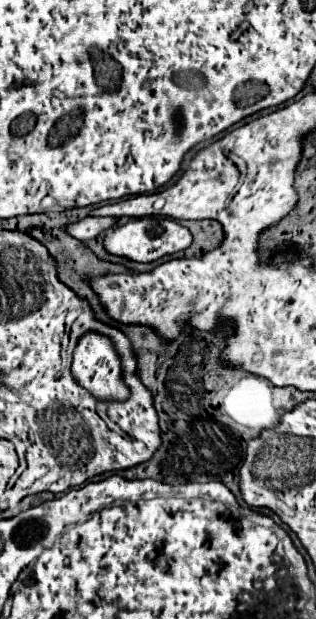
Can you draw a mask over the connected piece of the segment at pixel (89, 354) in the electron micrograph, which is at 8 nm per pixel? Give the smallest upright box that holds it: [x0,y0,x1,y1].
[72,330,130,402]

